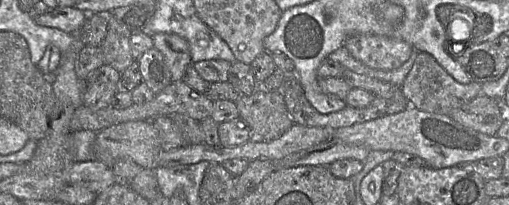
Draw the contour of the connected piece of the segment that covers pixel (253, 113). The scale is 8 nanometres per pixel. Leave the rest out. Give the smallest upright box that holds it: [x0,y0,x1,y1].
[235,89,294,142]

